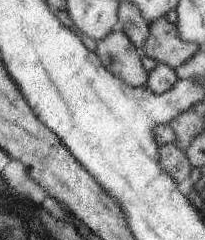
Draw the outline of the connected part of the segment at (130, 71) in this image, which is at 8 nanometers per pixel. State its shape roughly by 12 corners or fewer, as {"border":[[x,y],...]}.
{"border":[[121,29],[97,44],[106,69],[147,87],[136,46]]}

